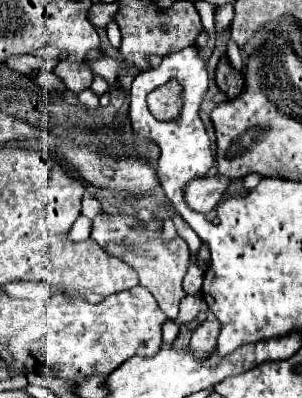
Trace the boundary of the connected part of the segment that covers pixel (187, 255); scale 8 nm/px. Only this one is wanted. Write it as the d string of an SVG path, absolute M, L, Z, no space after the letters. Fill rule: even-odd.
M99 211L93 219L93 231L91 231L91 239L95 239L107 253L123 259L125 263L129 263L137 273L139 273L139 281L143 287L147 287L151 291L151 295L155 297L155 301L159 303L159 309L169 317L175 319L177 311L179 311L179 301L189 293L189 295L199 295L201 293L201 285L203 285L203 269L197 267L195 263L195 253L201 245L201 239L197 237L197 233L181 219L181 215L173 213L171 215L177 233L187 241L183 241L181 237L173 237L167 239L163 235L163 221L157 217L151 217L149 223L145 223L139 215L121 215L121 213L105 213Z

